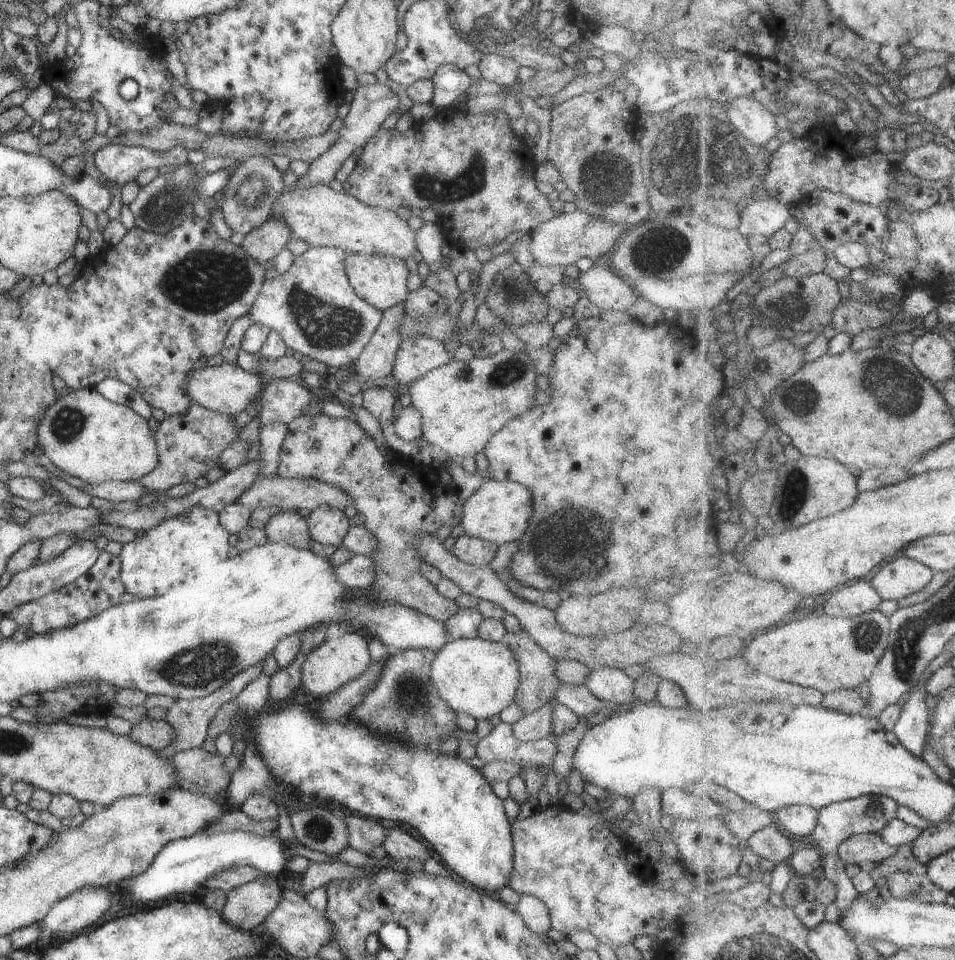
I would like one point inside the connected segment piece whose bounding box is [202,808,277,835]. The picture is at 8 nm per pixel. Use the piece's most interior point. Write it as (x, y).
(231, 820)

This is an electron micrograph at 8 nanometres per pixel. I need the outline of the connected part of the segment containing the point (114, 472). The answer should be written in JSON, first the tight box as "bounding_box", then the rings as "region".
{"bounding_box":[36,387,158,484],"region":[[[93,387],[69,391],[55,399],[38,422],[36,444],[43,450],[43,460],[48,465],[89,484],[107,481],[135,482],[151,472],[158,461],[156,442],[153,432],[149,430],[148,421],[125,405],[107,400]]]}

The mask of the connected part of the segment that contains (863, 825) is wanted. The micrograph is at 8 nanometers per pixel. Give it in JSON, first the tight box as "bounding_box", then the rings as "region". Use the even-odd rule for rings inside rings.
{"bounding_box":[813,795,899,878],"region":[[[867,795],[860,799],[849,799],[822,808],[819,811],[818,823],[814,828],[813,838],[818,845],[819,854],[822,856],[823,862],[827,862],[825,864],[827,878],[847,878],[847,874],[843,870],[831,870],[831,866],[841,864],[841,861],[843,862],[838,855],[838,848],[844,840],[861,833],[880,833],[892,819],[896,818],[899,807],[896,800],[891,797]],[[829,860],[833,860],[833,862],[829,862]]]}

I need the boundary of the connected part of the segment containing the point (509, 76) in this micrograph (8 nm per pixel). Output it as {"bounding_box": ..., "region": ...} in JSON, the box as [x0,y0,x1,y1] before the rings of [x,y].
{"bounding_box":[476,53,519,88],"region":[[[488,53],[480,58],[476,66],[480,72],[480,78],[486,81],[505,88],[517,82],[519,66],[512,56]]]}

